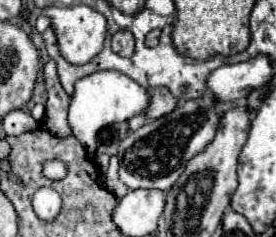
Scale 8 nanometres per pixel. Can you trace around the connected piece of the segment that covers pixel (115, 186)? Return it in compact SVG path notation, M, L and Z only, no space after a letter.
M111 156L111 160L109 160L109 168L107 168L107 172L105 172L105 178L107 178L107 190L111 192L111 194L115 194L117 198L123 198L127 192L129 192L129 188L119 180L119 174L117 174L117 156Z

